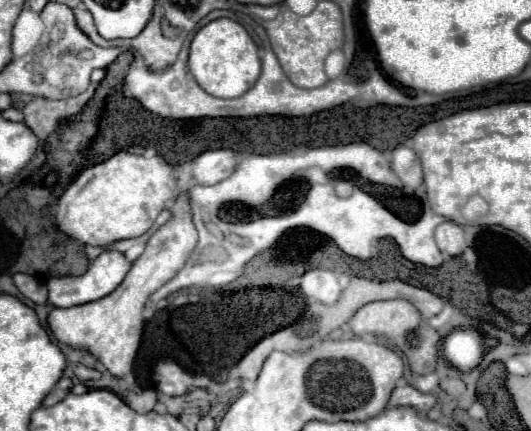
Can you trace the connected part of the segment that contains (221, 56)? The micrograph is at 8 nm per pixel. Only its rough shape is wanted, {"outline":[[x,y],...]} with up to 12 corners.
{"outline":[[232,19],[190,43],[188,71],[210,95],[234,99],[260,75],[258,49]]}

